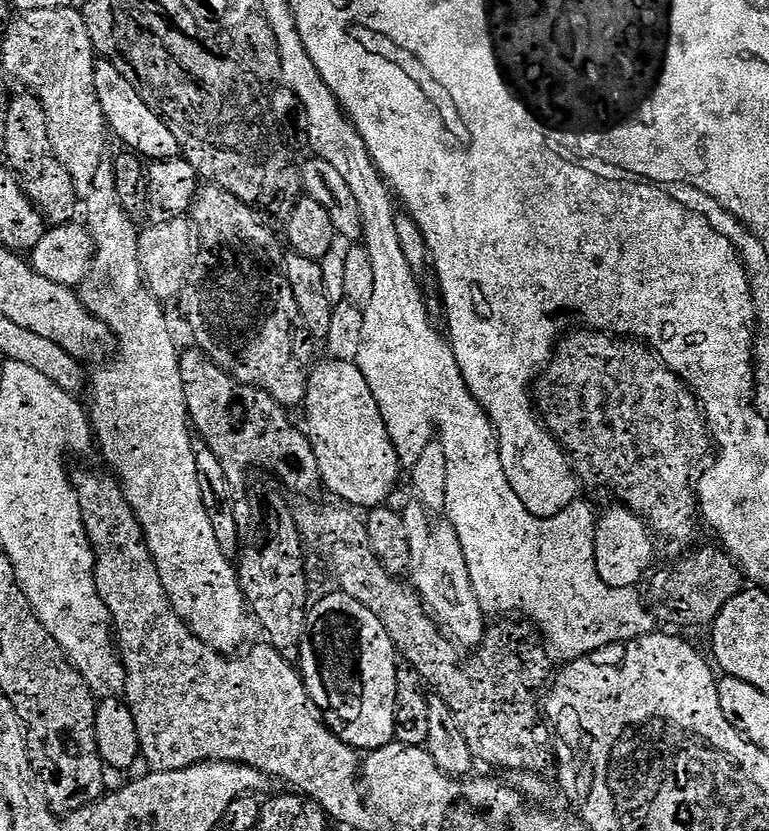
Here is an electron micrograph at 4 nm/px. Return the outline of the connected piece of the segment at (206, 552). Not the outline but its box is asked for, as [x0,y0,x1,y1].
[78,162,254,654]

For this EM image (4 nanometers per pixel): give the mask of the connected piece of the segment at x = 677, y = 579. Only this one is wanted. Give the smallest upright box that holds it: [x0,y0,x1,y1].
[646,546,738,626]

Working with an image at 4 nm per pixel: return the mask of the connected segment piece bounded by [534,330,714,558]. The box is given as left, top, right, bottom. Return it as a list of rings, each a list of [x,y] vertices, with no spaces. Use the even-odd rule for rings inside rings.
[[[572,330],[567,333],[557,343],[551,360],[548,361],[546,367],[535,377],[534,380],[534,407],[540,417],[541,420],[544,421],[544,427],[548,429],[548,433],[553,436],[555,440],[557,440],[560,443],[561,448],[564,449],[565,452],[568,454],[569,461],[579,479],[581,481],[584,480],[588,484],[597,484],[600,488],[609,488],[610,491],[613,492],[614,495],[617,496],[619,503],[623,505],[623,507],[628,508],[631,512],[635,512],[637,516],[640,517],[641,520],[644,521],[645,524],[648,526],[648,531],[651,533],[651,535],[654,537],[654,544],[657,549],[660,548],[662,551],[665,552],[666,555],[672,556],[671,558],[680,558],[685,555],[693,547],[691,546],[692,543],[696,540],[696,520],[698,524],[698,496],[697,493],[694,491],[694,476],[692,480],[692,467],[695,466],[696,463],[699,462],[700,459],[703,458],[704,455],[708,452],[708,447],[713,447],[714,441],[709,433],[708,430],[708,422],[704,418],[704,410],[700,407],[700,401],[696,399],[695,396],[692,394],[691,388],[688,387],[687,384],[684,383],[683,380],[680,379],[679,376],[676,376],[671,372],[670,369],[668,369],[667,364],[664,363],[663,360],[660,359],[659,356],[656,355],[655,352],[652,351],[651,347],[649,345],[643,343],[643,342],[637,342],[631,338],[617,338],[611,334],[605,334],[602,332],[593,332],[591,330]]]

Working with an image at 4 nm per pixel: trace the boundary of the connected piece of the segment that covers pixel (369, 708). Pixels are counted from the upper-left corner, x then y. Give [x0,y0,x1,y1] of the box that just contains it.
[298,590,398,754]

